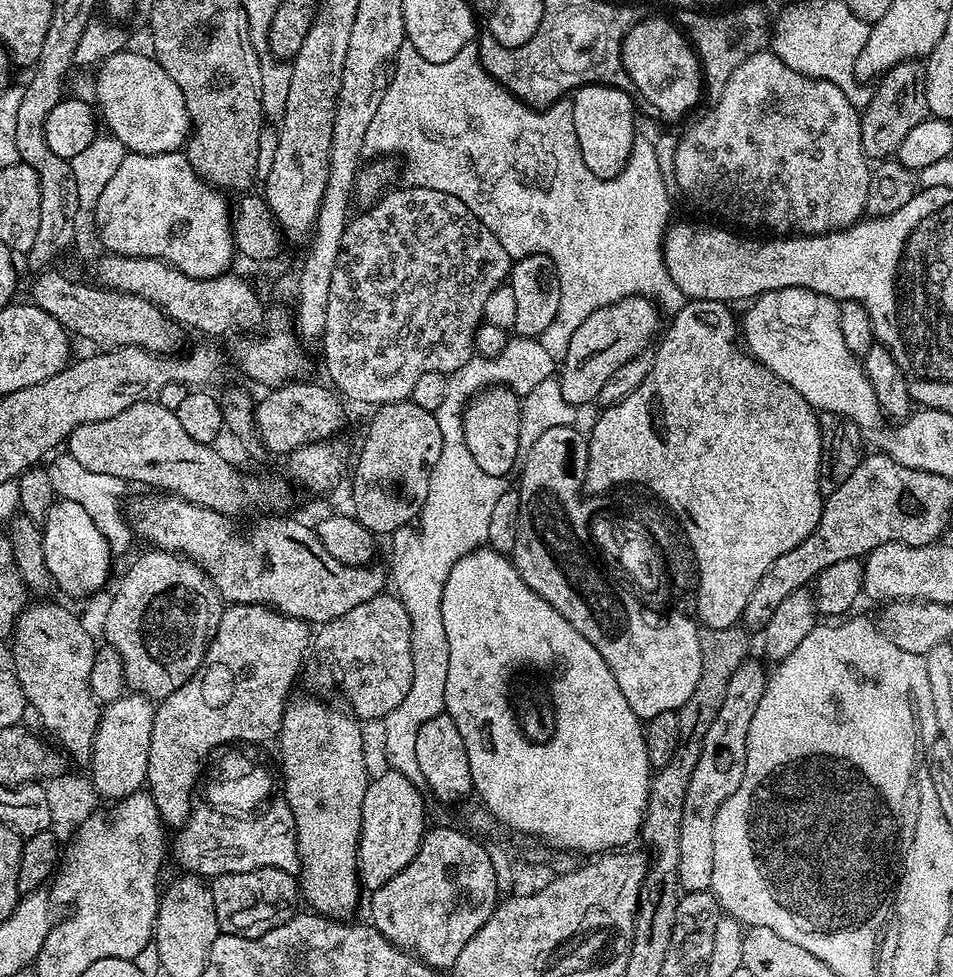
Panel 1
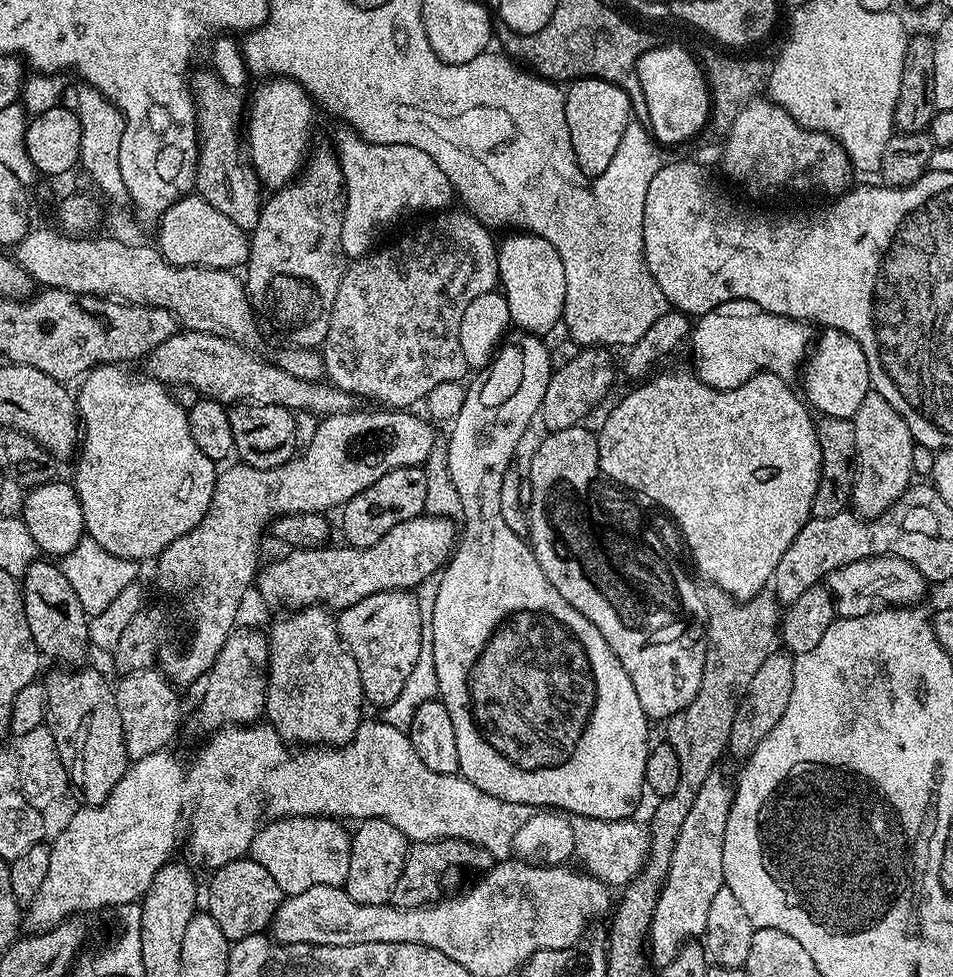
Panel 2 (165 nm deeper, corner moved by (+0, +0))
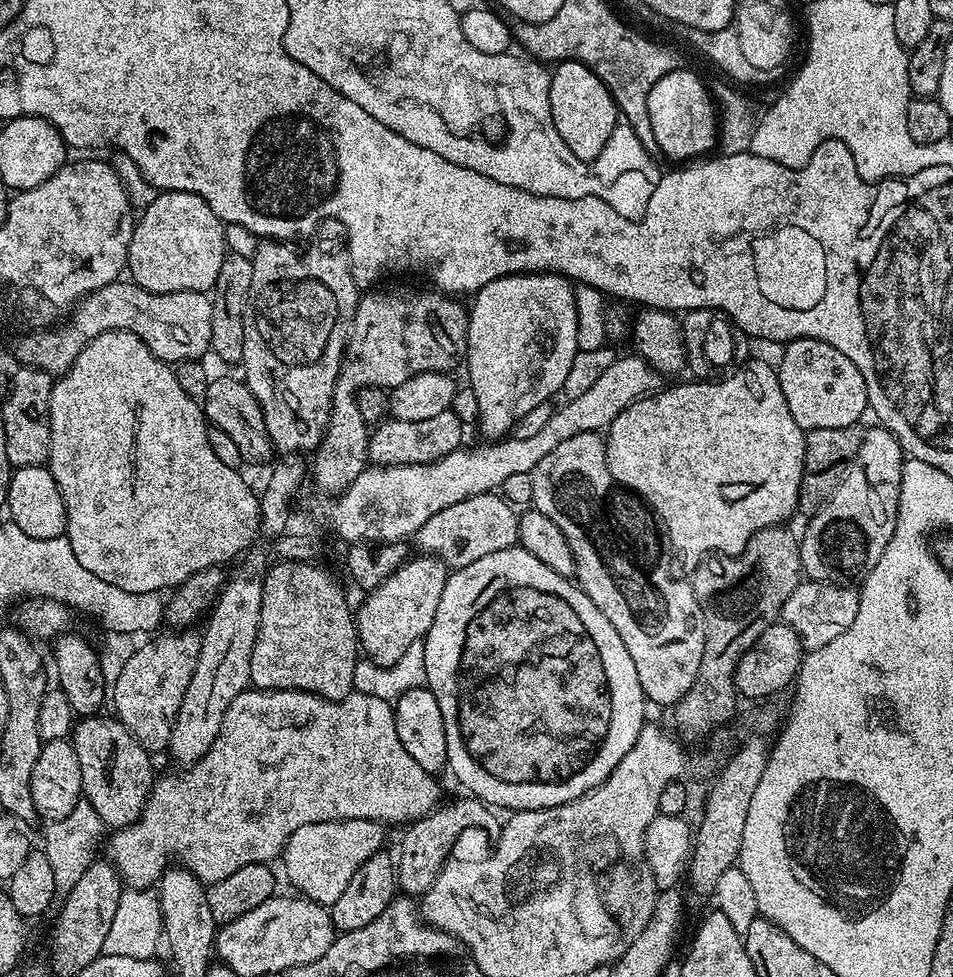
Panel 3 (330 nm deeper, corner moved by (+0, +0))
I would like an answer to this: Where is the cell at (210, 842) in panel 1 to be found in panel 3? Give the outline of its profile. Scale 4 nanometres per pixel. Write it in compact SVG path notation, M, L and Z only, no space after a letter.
M331 820L302 826L290 834L284 844L284 872L301 897L331 906L342 898L342 890L350 886L350 878L384 845L385 825L378 820Z

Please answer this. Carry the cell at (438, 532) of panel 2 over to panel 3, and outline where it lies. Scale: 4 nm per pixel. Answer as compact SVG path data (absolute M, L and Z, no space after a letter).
M495 491L483 492L470 498L462 498L462 502L454 502L454 506L446 506L446 510L438 510L432 518L426 518L423 526L416 531L414 543L421 553L437 556L449 569L465 568L470 562L478 562L478 558L486 558L486 554L494 554L498 550L517 547L518 522L517 509L503 495Z

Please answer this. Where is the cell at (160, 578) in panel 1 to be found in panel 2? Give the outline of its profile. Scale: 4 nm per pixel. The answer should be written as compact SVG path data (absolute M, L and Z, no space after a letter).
M412 410L360 411L323 417L313 440L306 444L299 455L282 466L262 470L236 462L233 468L228 468L225 472L223 469L217 475L212 501L202 522L182 538L170 542L170 546L166 546L158 557L160 576L166 587L173 588L176 592L192 587L192 632L185 636L176 636L173 640L165 639L160 646L158 668L164 673L164 679L171 680L176 686L192 684L212 669L226 638L237 627L236 615L239 614L240 603L248 592L248 583L257 579L258 569L262 564L260 539L267 528L269 531L270 522L299 512L327 513L328 508L339 509L350 498L374 486L374 482L378 482L382 474L390 474L390 470L399 468L419 468L427 465L428 456L438 447L438 440L435 430L431 428L433 425L423 415L415 416L415 411Z

